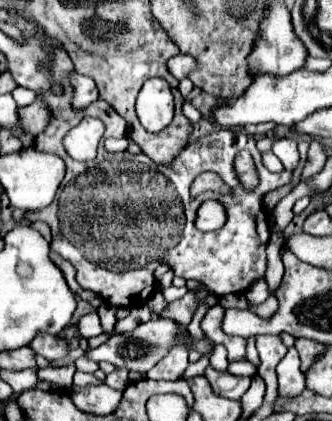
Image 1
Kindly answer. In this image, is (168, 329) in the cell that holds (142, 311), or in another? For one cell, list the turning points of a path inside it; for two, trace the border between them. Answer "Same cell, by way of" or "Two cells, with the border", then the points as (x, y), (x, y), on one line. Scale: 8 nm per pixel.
Two cells, with the border (113, 333), (123, 334), (124, 332), (132, 331), (134, 328), (137, 328), (140, 324), (146, 323), (148, 322), (148, 320), (151, 320), (154, 316)

